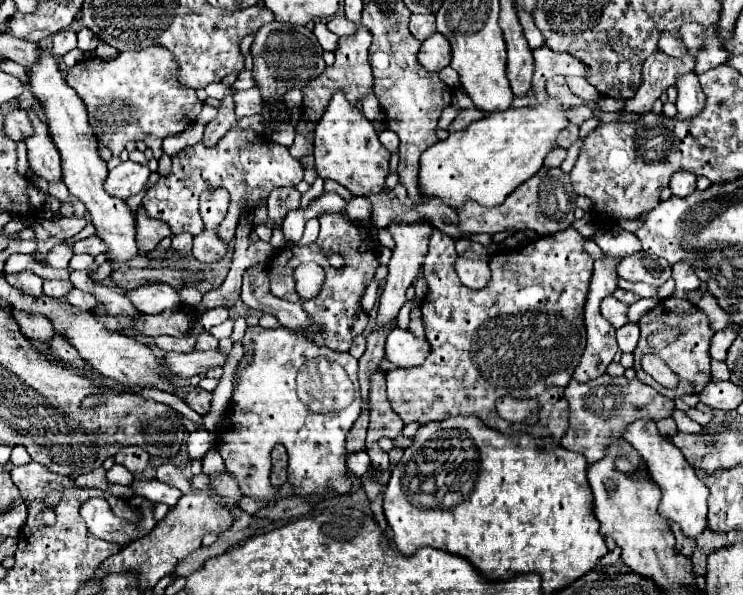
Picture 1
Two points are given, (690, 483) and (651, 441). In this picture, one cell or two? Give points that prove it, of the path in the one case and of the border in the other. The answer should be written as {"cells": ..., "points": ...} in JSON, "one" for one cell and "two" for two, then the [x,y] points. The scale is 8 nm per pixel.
{"cells":"one","points":[[683,481]]}

